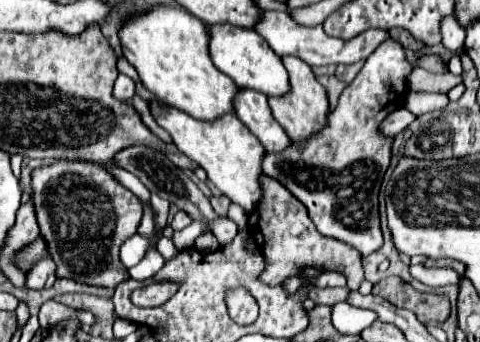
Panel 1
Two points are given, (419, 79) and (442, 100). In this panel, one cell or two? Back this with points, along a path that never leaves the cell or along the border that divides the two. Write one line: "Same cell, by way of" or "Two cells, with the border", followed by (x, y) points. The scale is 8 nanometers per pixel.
Two cells, with the border (408, 89), (415, 92), (440, 92)

